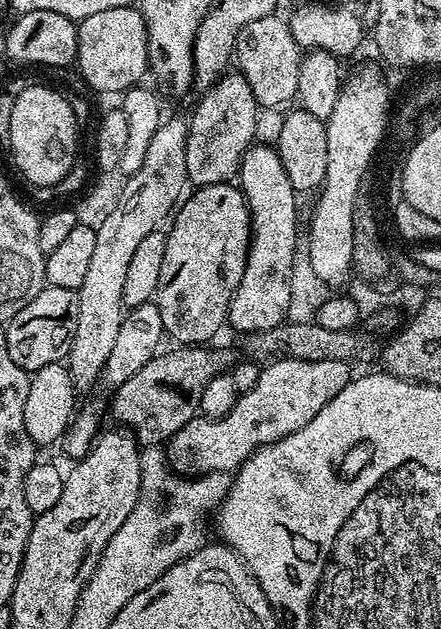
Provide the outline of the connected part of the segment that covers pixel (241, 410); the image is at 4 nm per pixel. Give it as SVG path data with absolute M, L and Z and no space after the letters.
M286 362L283 364L286 364L283 368L278 364L263 367L256 378L256 386L241 393L236 406L232 406L228 414L215 420L198 414L194 419L189 420L168 441L166 453L169 465L177 473L190 476L211 472L233 473L246 461L251 452L308 426L308 422L312 422L312 418L316 418L316 414L320 414L320 410L324 410L324 406L328 406L328 402L332 402L332 398L336 398L336 394L340 394L340 390L344 390L344 386L352 379L351 365L346 362Z

